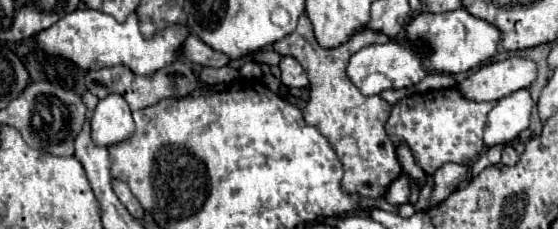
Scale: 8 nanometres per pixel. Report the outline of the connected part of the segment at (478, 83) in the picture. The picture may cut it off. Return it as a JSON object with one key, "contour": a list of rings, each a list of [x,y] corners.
{"contour":[[[508,57],[500,63],[482,65],[466,77],[458,89],[474,101],[498,101],[508,93],[530,89],[538,77],[538,65],[532,59]]]}

